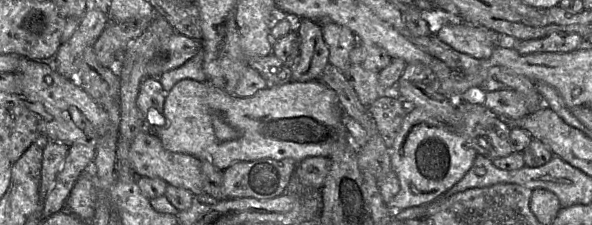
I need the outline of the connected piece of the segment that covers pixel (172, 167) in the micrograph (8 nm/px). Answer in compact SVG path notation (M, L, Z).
M147 129L134 137L129 150L129 161L138 177L160 178L168 185L189 190L195 197L205 193L201 160L189 154L166 150L160 139Z

